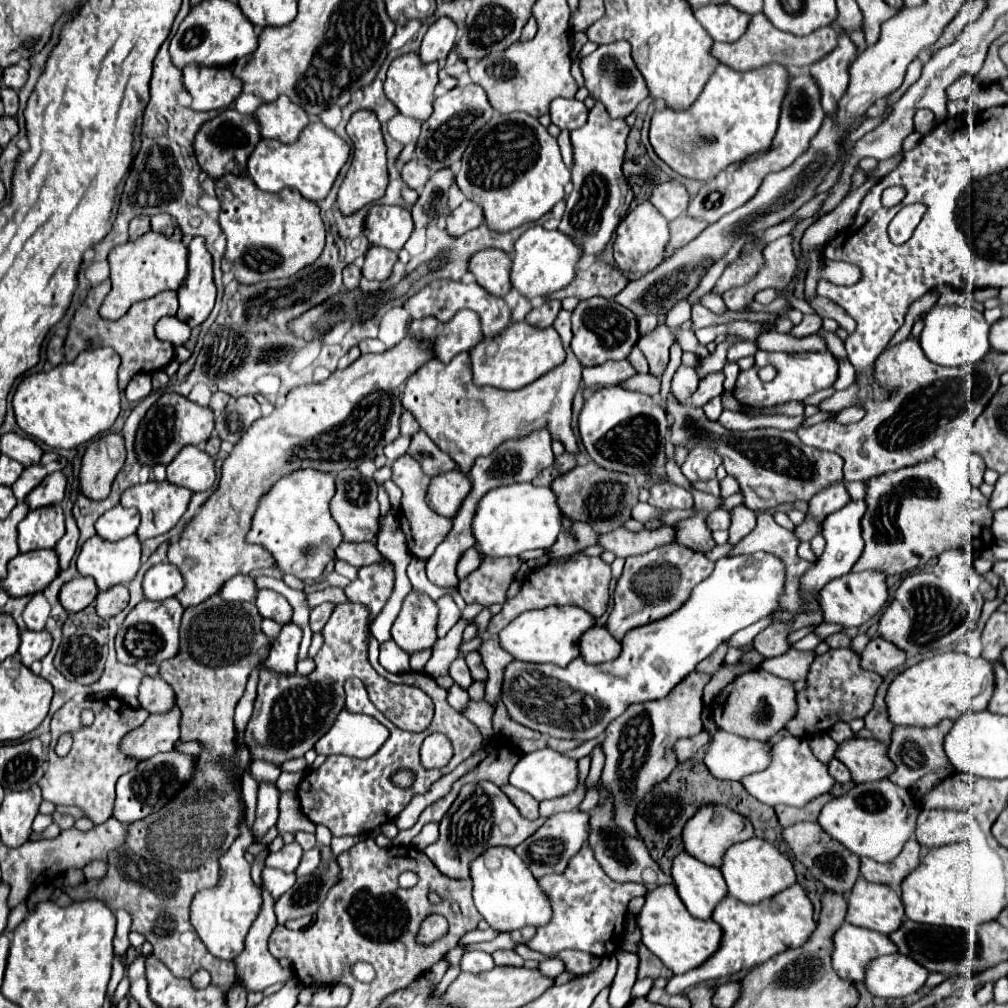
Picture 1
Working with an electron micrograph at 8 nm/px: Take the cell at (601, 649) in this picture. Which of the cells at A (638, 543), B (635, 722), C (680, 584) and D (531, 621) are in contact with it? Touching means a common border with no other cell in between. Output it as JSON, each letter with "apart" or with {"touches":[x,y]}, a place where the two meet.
{"A":"apart","B":"apart","C":{"touches":[611,635]},"D":{"touches":[580,638]}}

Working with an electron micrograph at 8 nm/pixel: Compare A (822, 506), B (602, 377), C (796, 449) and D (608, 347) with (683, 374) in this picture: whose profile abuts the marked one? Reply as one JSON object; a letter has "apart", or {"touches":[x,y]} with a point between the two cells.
{"A":"apart","B":"apart","C":{"touches":[678,399]},"D":"apart"}

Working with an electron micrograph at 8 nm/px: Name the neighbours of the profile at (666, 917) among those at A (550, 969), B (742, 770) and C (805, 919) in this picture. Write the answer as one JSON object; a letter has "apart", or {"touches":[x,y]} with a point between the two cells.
{"A":"apart","B":"apart","C":{"touches":[711,955]}}

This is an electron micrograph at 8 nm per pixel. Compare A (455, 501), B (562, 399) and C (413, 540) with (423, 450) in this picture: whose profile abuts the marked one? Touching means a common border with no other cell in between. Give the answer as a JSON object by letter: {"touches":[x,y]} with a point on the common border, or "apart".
{"A":{"touches":[443,473]},"B":{"touches":[439,447]},"C":{"touches":[418,463]}}

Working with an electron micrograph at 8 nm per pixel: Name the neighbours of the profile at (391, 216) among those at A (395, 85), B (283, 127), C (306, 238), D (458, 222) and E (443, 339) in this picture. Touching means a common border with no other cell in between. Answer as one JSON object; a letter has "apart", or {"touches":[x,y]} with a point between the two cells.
{"A":"apart","B":"apart","C":"apart","D":"apart","E":"apart"}

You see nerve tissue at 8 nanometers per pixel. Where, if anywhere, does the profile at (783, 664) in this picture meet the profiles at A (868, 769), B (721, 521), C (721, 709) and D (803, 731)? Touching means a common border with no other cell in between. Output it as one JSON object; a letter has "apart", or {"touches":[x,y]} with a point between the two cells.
{"A":"apart","B":"apart","C":{"touches":[776,675]},"D":{"touches":[809,667]}}

